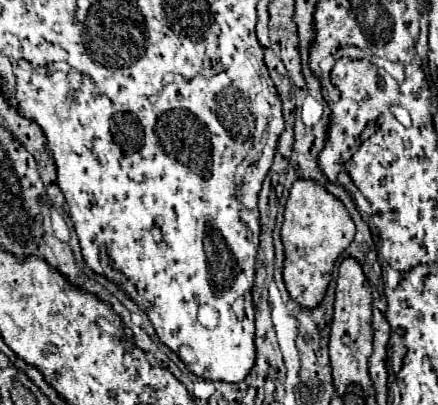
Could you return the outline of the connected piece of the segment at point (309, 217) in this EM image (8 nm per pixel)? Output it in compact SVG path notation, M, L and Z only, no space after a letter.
M296 181L290 189L290 197L284 209L282 245L284 245L284 283L290 297L304 309L314 309L322 303L326 287L332 279L332 269L338 255L352 243L356 227L346 207L324 191L318 183Z

